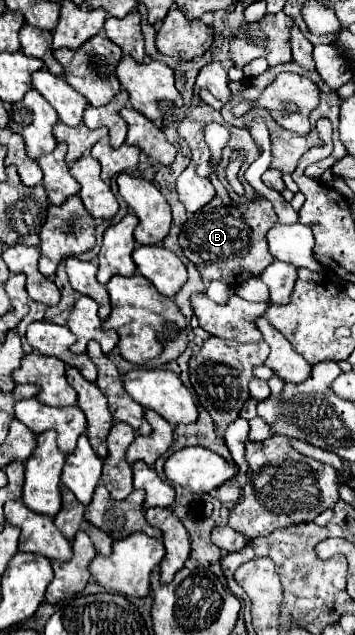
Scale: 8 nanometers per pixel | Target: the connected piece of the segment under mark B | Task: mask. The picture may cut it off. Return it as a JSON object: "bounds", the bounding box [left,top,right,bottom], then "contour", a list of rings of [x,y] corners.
{"bounds":[179,172,277,286],"contour":[[[213,172],[209,180],[215,186],[215,198],[187,218],[179,234],[179,244],[183,254],[197,266],[205,280],[223,280],[231,286],[239,286],[241,282],[259,276],[273,262],[265,234],[269,226],[277,222],[277,214],[265,196],[257,196],[247,204],[235,204],[217,172]]]}

